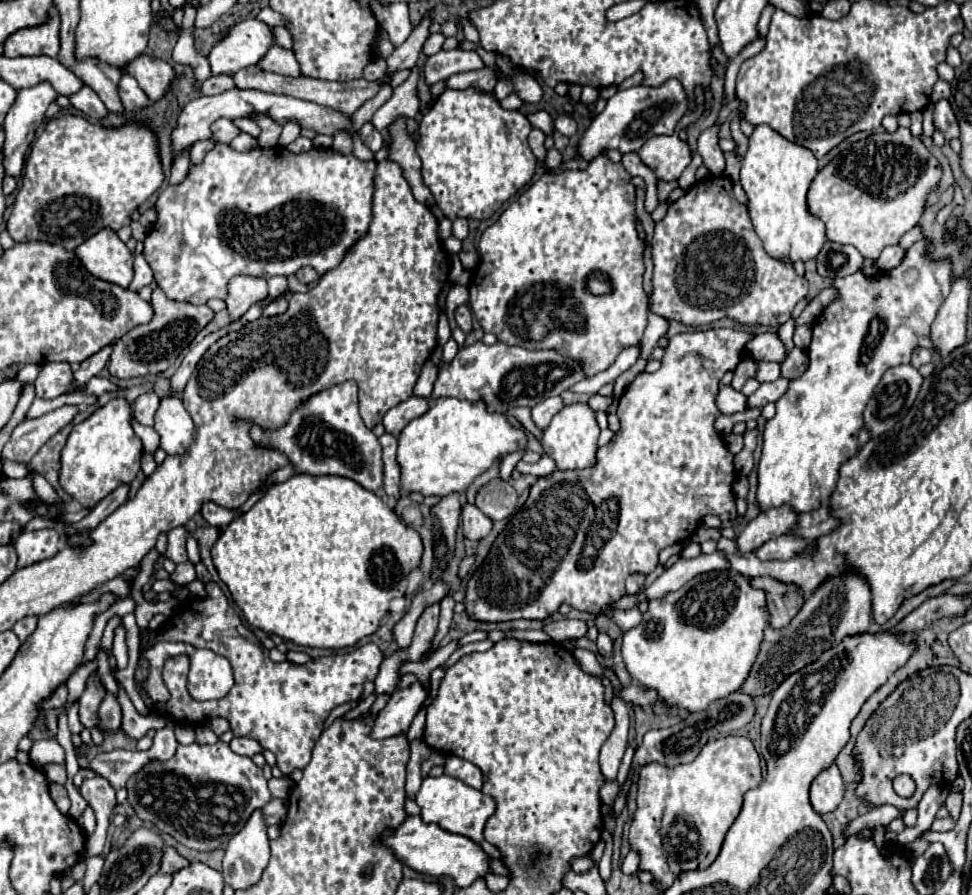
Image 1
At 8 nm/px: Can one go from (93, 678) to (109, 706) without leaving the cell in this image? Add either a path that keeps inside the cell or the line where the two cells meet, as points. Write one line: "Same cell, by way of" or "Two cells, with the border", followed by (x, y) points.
Two cells, with the border (107, 692), (106, 697), (100, 703), (98, 715), (102, 720), (102, 725), (108, 729), (113, 729), (115, 732)

